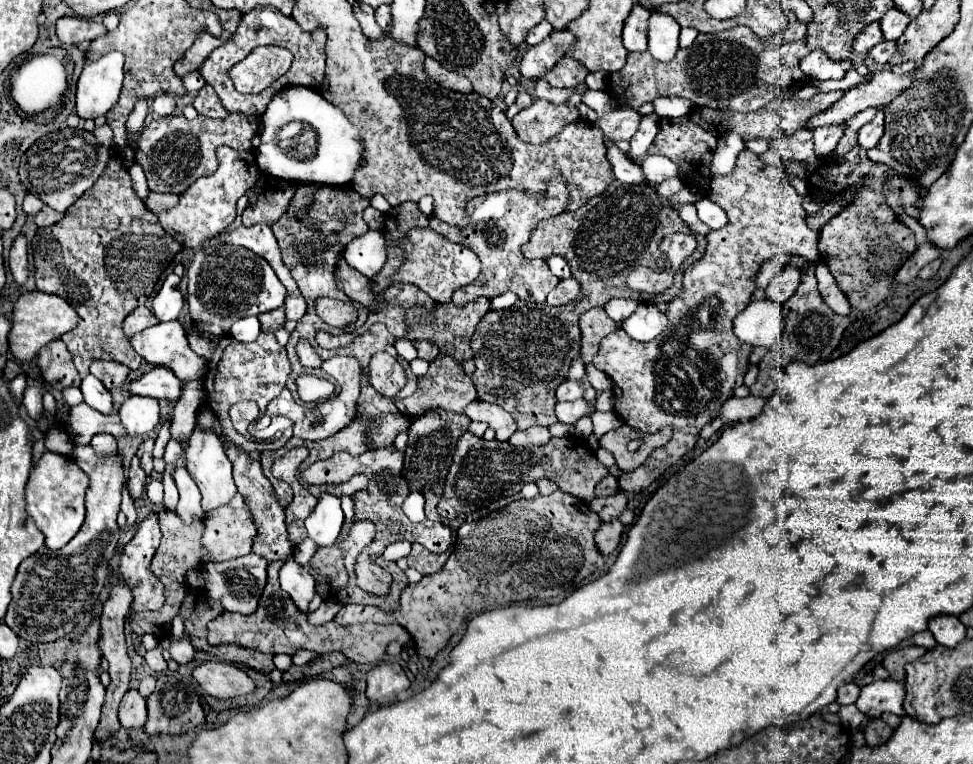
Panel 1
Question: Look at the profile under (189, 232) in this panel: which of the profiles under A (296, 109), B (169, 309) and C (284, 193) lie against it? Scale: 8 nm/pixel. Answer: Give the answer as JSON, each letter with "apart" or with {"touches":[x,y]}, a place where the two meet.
{"A":{"touches":[257,164]},"B":"apart","C":{"touches":[254,183]}}

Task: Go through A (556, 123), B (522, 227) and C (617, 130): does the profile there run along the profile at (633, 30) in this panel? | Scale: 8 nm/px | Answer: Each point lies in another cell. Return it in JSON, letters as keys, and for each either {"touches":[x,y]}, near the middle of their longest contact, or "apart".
{"A":"apart","B":"apart","C":"apart"}

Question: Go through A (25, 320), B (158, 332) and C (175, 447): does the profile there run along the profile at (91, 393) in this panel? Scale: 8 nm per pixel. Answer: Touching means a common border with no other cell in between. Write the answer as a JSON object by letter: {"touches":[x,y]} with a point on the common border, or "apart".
{"A":"apart","B":"apart","C":"apart"}

